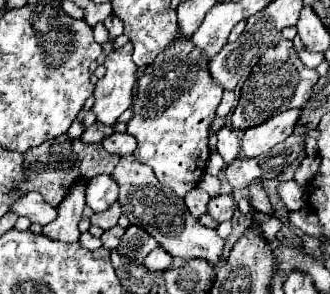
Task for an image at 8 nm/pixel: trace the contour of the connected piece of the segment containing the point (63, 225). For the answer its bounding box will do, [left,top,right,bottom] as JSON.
[43,182,85,240]

